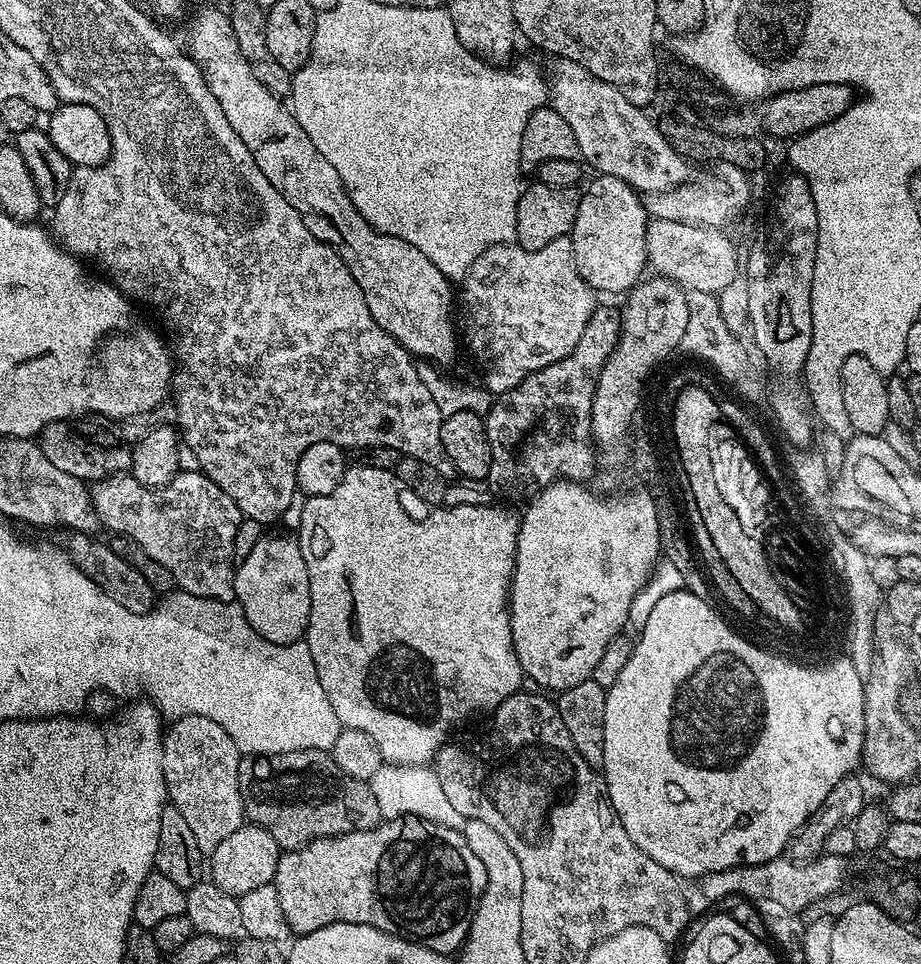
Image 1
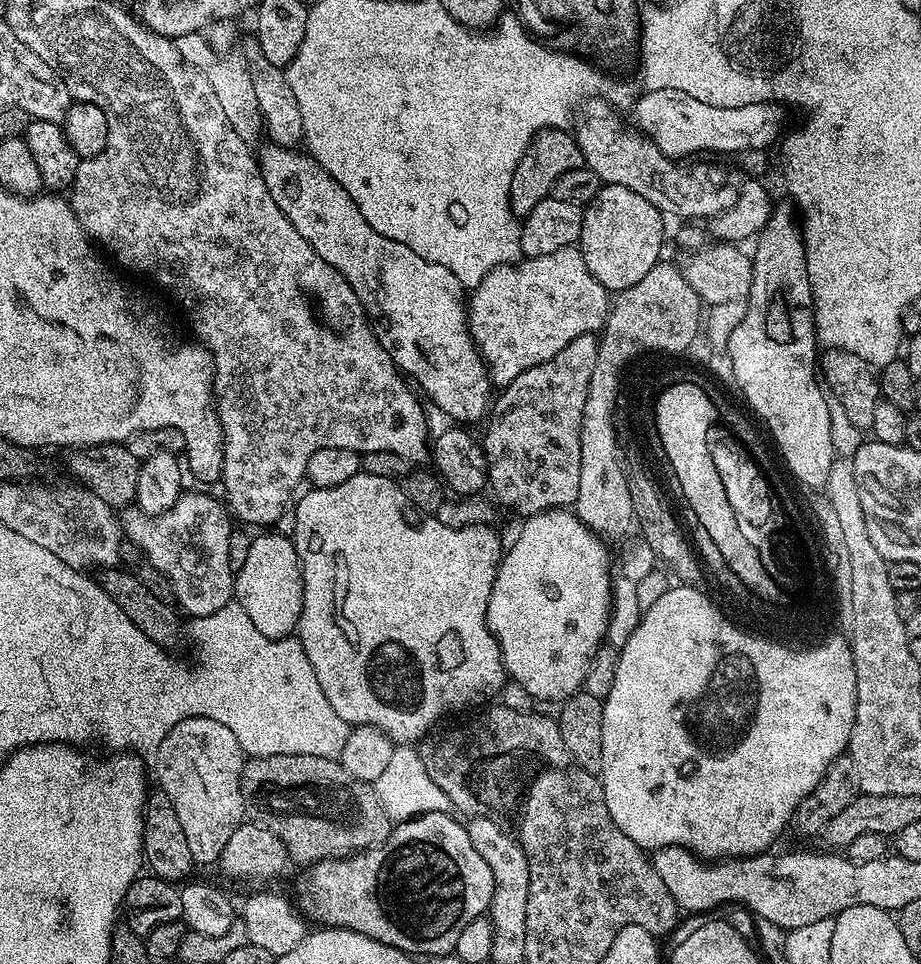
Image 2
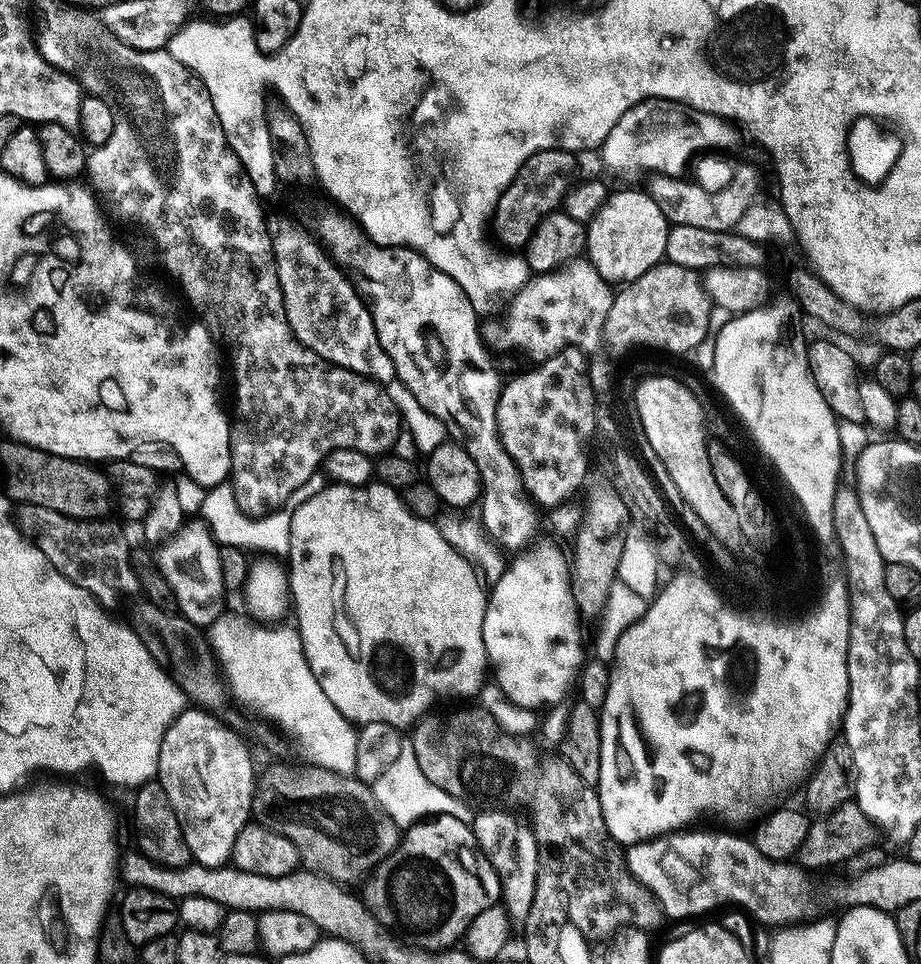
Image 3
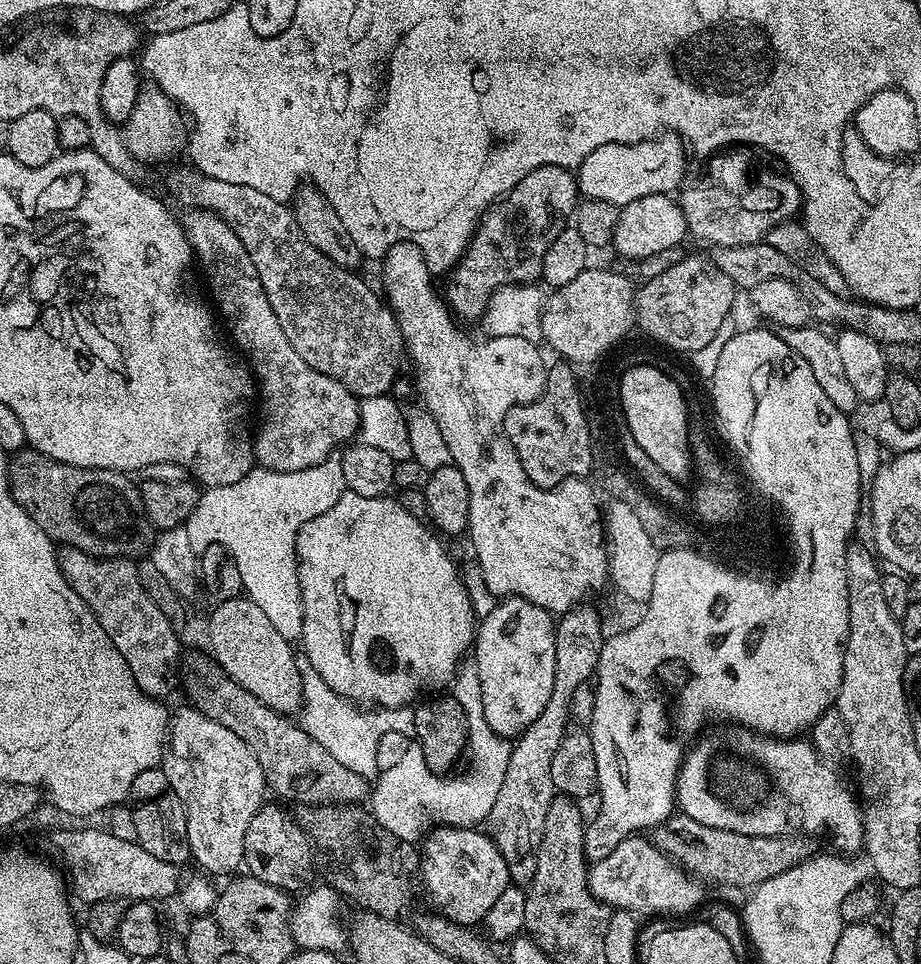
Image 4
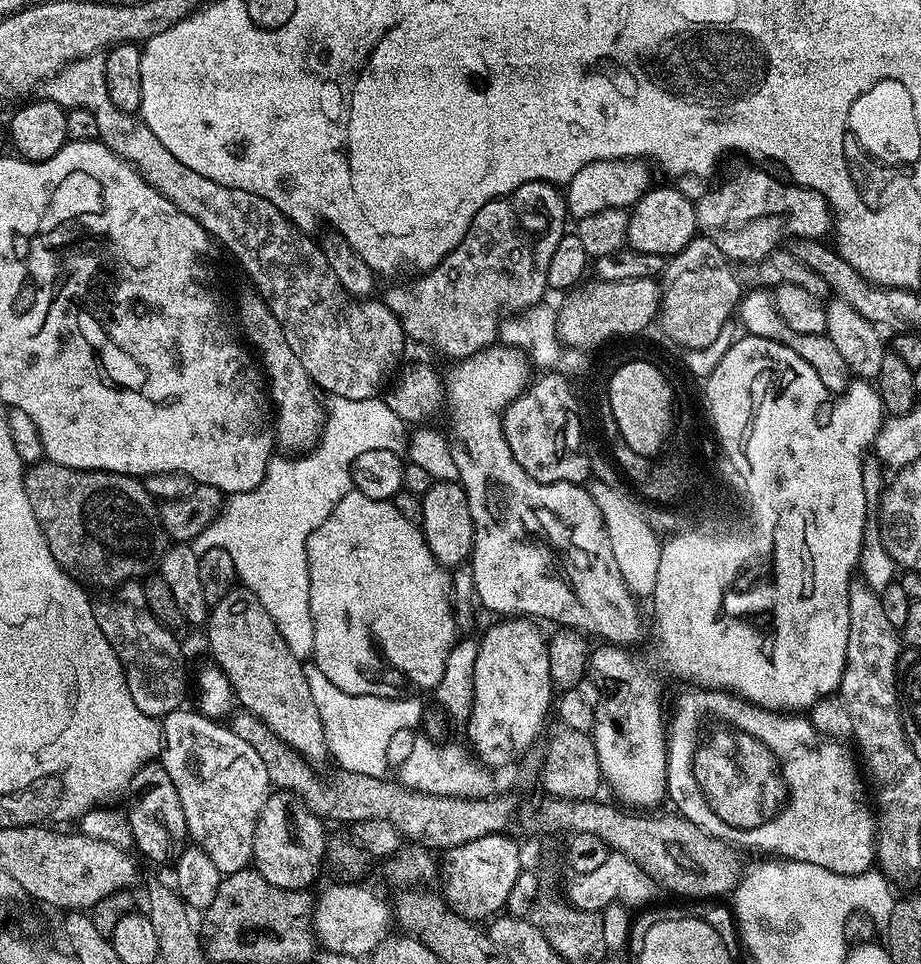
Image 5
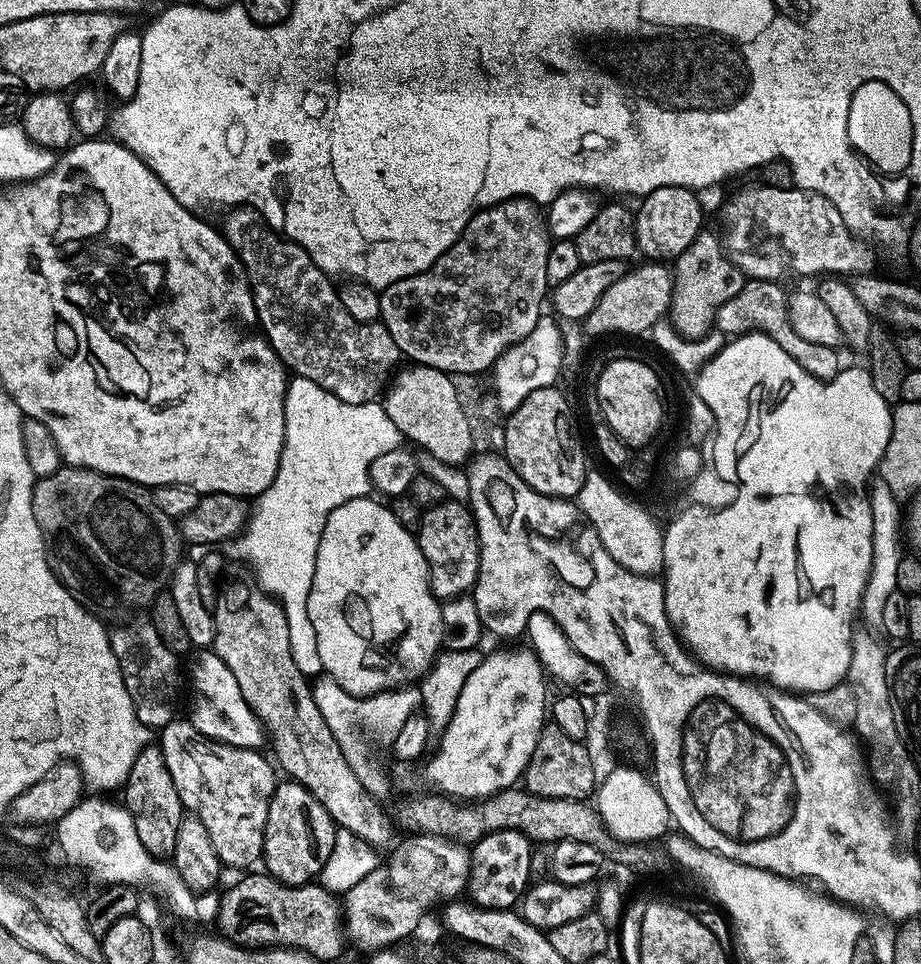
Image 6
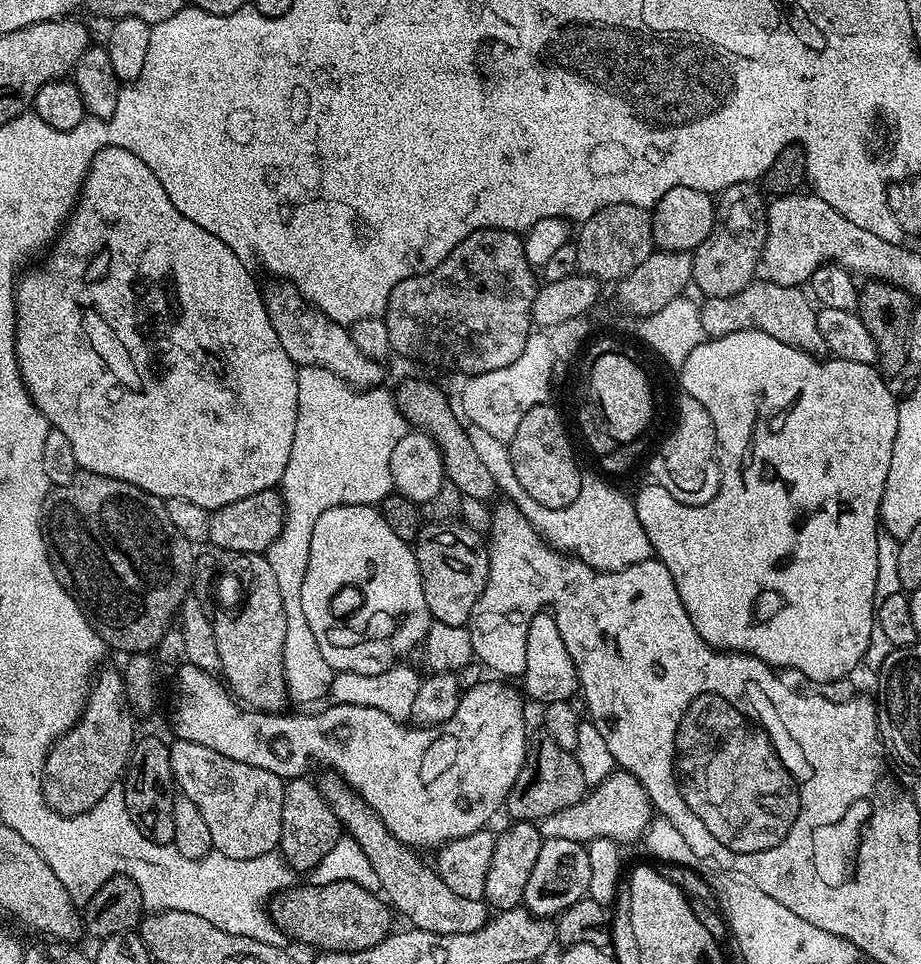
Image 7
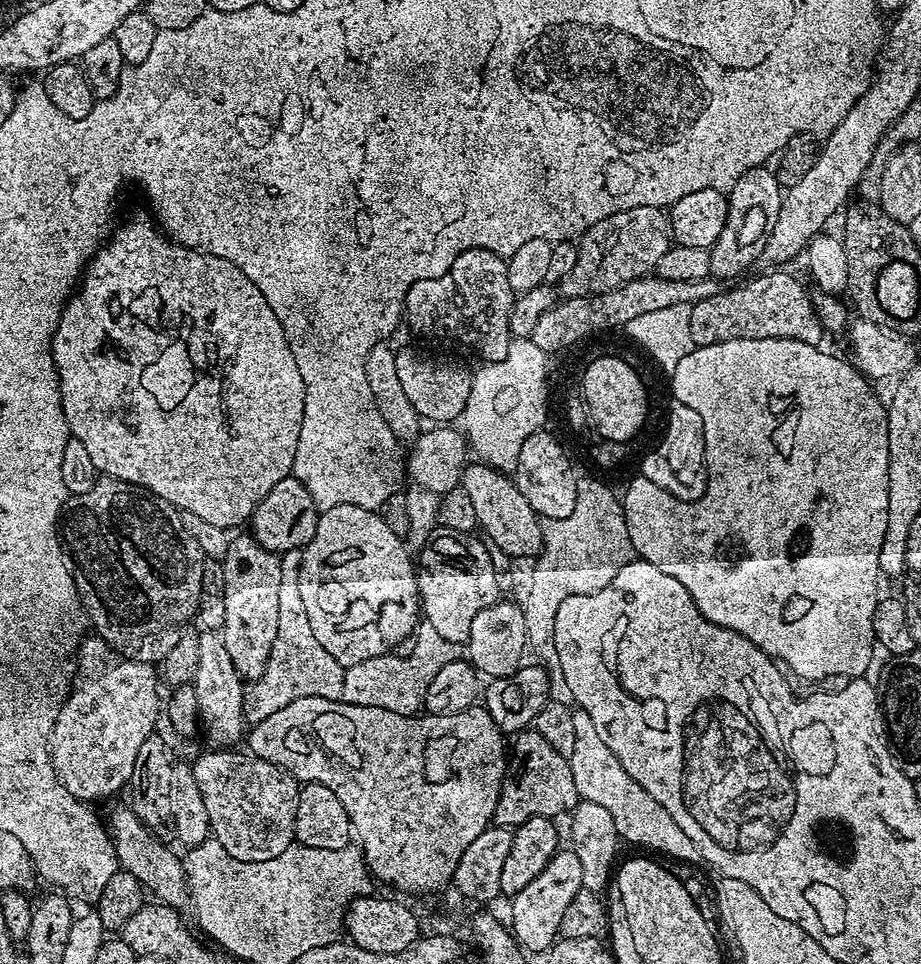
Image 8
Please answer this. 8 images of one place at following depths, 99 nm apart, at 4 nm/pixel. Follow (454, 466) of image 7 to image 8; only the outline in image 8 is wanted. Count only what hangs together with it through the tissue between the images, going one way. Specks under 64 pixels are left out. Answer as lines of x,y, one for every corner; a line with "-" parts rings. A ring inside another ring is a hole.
483,462
465,463
463,472
460,475
459,487
463,488
467,497
470,498
474,512
477,514
476,523
479,531
489,536
491,541
504,550
510,558
516,556
532,556
544,547
544,539
540,530
541,519
536,511
522,498
522,494
516,488
515,479
508,480
503,471
497,470
491,464

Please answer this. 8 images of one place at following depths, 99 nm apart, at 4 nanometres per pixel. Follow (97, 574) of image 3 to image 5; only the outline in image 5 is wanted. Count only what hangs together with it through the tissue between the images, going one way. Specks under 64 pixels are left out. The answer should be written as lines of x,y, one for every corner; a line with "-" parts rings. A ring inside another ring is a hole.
143,583
123,584
115,589
113,596
116,596
113,600
95,605
96,621
102,634
106,634
106,642
110,642
122,666
134,706
146,717
162,720
184,702
186,676
184,656
180,653
179,642
176,641
179,639
167,628
163,628
154,618
154,614
150,614
150,606
146,606

